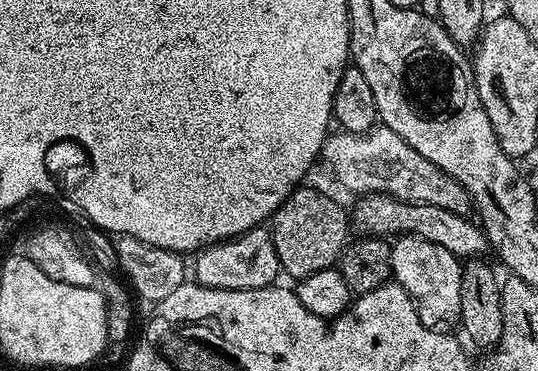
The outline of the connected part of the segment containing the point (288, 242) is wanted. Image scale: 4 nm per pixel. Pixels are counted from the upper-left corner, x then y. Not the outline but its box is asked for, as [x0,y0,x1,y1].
[270,187,350,279]

